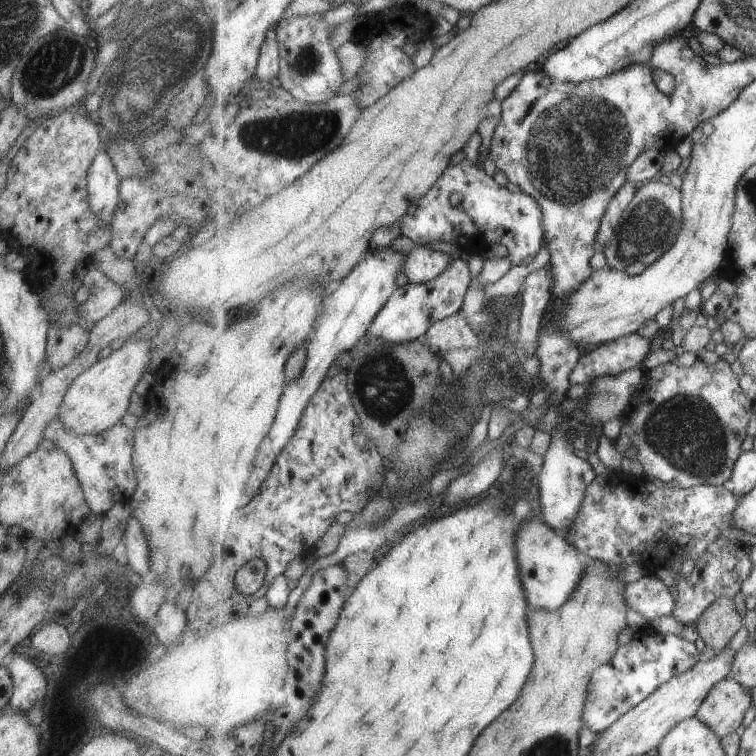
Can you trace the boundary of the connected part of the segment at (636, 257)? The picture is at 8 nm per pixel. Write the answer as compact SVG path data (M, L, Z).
M651 180L637 189L637 194L621 216L617 230L617 244L607 250L607 268L623 270L634 262L643 262L648 267L675 242L682 227L683 193L681 188Z

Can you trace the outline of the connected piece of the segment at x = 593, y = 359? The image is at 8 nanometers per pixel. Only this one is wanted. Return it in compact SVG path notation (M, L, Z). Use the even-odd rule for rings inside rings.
M634 332L599 345L584 354L571 373L571 384L589 385L593 378L610 374L615 376L626 370L642 367L651 352L651 340L641 332Z

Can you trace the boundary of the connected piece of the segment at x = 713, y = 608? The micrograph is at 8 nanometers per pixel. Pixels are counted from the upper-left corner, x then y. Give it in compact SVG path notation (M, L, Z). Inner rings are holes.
M722 596L703 612L695 626L705 644L718 653L741 630L743 616L739 614L731 597Z

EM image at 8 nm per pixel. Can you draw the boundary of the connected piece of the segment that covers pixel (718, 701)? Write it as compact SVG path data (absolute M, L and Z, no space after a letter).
M727 677L714 686L697 717L723 738L739 730L751 704L754 704L752 689Z

